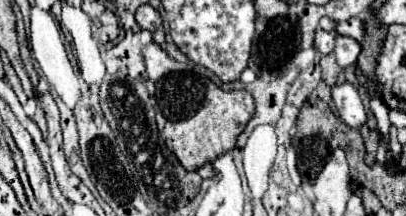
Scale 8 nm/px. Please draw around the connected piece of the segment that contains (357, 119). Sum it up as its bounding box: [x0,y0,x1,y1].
[333,82,367,128]

